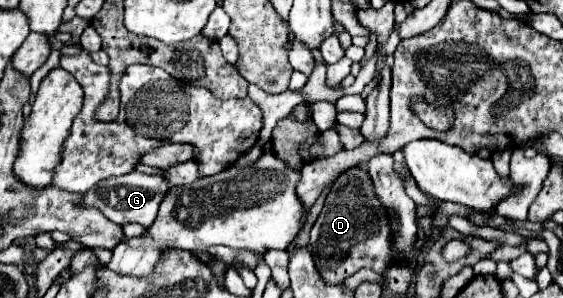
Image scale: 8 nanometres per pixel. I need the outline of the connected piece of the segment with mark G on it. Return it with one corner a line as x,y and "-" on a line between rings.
130,172
124,176
112,176
106,180
100,180
94,184
86,194
82,194
82,206
84,208
98,208
108,220
116,220
118,224
128,224
128,222
138,222
144,228
150,226
156,218
158,204
162,202
166,190
170,188
168,180
160,176
150,176
144,172

